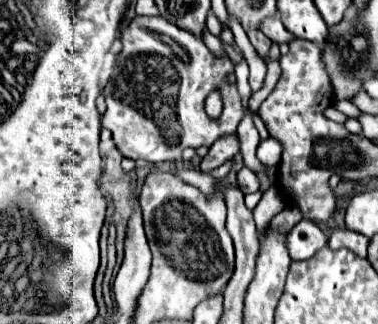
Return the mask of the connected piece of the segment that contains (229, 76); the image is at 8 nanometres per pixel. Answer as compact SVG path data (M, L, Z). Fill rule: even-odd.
M135 17L129 29L123 31L123 49L117 55L115 71L103 91L107 101L107 111L103 115L103 127L113 133L117 149L131 159L145 159L149 163L157 161L177 161L185 147L211 147L219 137L233 135L239 121L245 117L245 107L237 91L235 65L229 55L213 55L211 49L193 33L173 25L169 19L157 17ZM211 91L219 91L223 99L223 113L219 119L209 119L205 113L205 99Z

